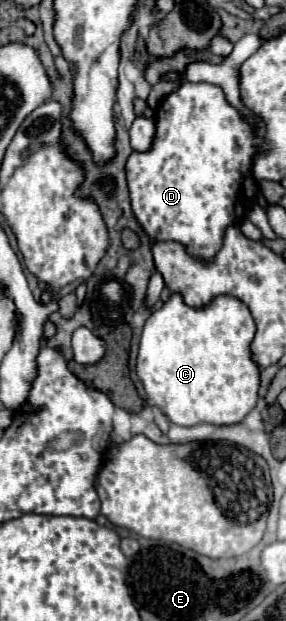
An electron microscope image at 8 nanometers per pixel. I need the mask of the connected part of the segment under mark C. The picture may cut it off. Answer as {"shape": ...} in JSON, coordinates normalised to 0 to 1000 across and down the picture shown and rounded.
{"shape":[[[594,475],[594,481],[531,507],[503,523],[490,546],[476,597],[503,617],[510,636],[531,652],[545,652],[608,684],[825,684],[860,665],[895,655],[909,594],[874,578],[874,552],[888,543],[888,517],[867,494],[818,478],[755,478],[720,498],[678,498],[643,491],[629,475]]]}

